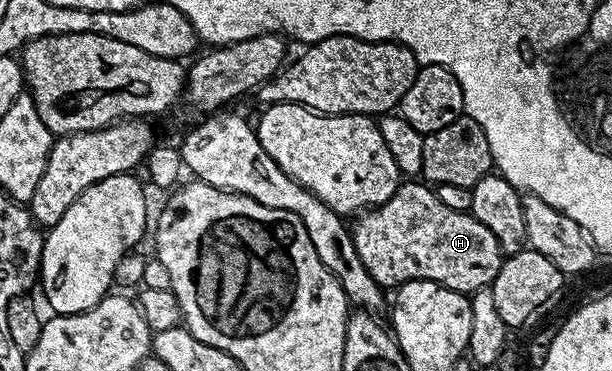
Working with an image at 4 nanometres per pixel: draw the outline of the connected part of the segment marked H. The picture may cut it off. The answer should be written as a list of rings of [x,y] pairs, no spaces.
[[[415,179],[404,180],[386,203],[366,210],[359,219],[351,229],[351,238],[357,247],[357,255],[361,255],[361,263],[365,263],[365,271],[373,275],[380,287],[398,287],[407,281],[435,281],[458,293],[470,295],[478,289],[488,288],[503,266],[503,248],[485,223],[477,223],[470,211],[453,211],[453,207],[441,203],[430,184]]]

